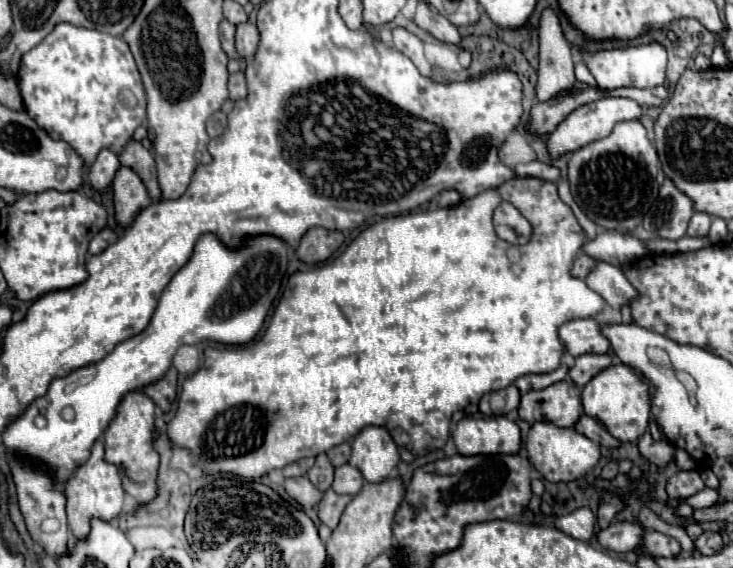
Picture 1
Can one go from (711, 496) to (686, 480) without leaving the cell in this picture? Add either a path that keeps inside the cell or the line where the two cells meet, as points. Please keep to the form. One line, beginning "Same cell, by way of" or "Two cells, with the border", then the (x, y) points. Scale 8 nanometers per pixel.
Two cells, with the border (685, 498), (689, 498), (691, 497), (691, 495), (695, 495), (695, 493), (702, 491), (706, 486)

